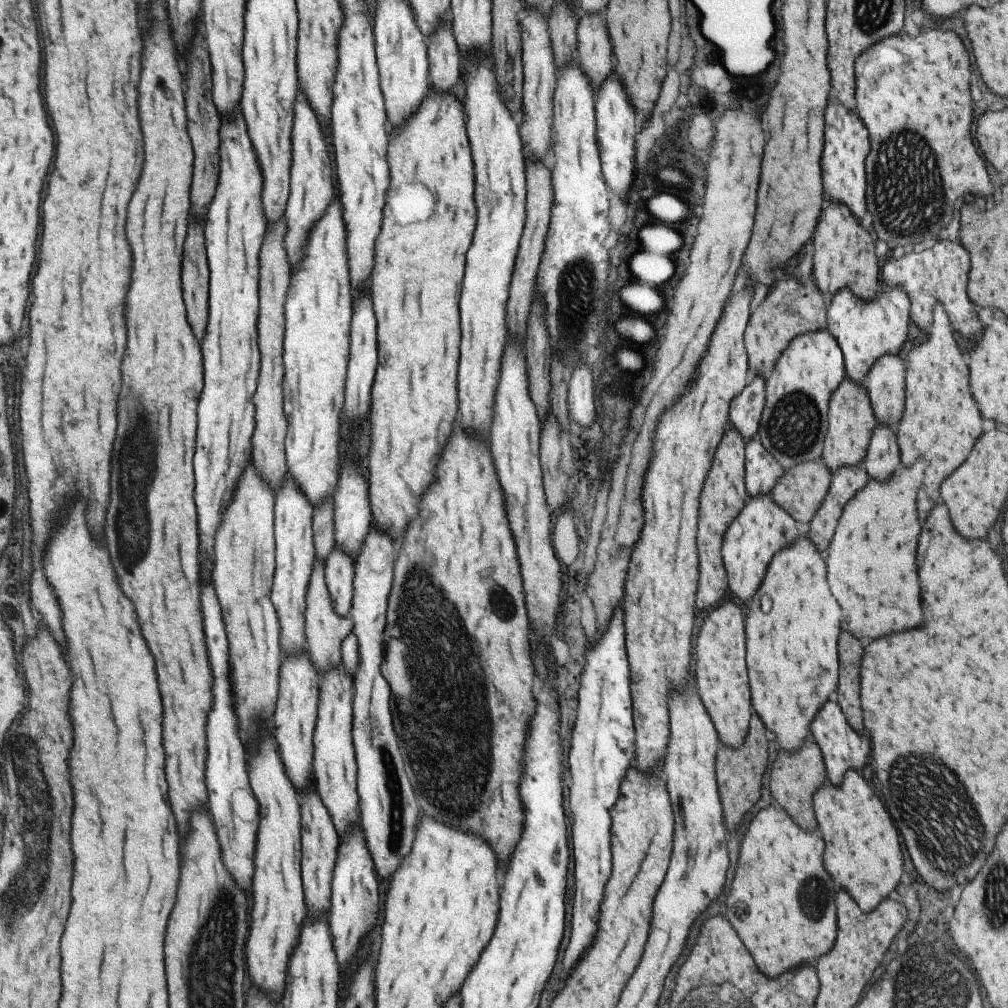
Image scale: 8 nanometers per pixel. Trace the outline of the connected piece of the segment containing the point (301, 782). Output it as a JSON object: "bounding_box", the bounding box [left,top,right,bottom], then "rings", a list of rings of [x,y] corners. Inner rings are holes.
{"bounding_box":[273,651,319,790],"rings":[[[305,651],[297,657],[283,657],[278,674],[279,692],[277,708],[273,714],[273,738],[277,744],[277,754],[285,768],[285,776],[297,790],[305,790],[309,786],[311,776],[311,736],[315,728],[315,712],[318,707],[319,678]]]}

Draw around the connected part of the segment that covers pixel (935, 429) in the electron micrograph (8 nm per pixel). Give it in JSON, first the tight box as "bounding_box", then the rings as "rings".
{"bounding_box":[897,301,983,520],"rings":[[[938,301],[932,310],[932,321],[926,332],[927,340],[911,349],[907,354],[907,368],[904,370],[905,410],[899,420],[899,428],[897,428],[897,446],[901,452],[901,466],[905,466],[905,468],[911,466],[915,462],[915,458],[925,460],[925,464],[929,466],[929,470],[925,472],[923,486],[917,492],[917,518],[919,520],[925,520],[929,510],[935,506],[935,500],[939,496],[937,488],[943,482],[943,478],[947,478],[953,470],[957,470],[957,466],[963,464],[963,460],[967,458],[975,440],[983,432],[979,410],[977,410],[977,406],[969,394],[969,386],[967,386],[967,366],[963,364],[963,356],[955,344],[948,316],[943,305]]]}

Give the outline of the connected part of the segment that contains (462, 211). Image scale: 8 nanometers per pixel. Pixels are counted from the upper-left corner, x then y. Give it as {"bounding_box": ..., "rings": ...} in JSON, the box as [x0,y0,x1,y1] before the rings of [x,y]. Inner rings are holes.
{"bounding_box":[367,94,475,540],"rings":[[[429,94],[427,100],[419,106],[419,110],[413,114],[413,120],[401,128],[395,136],[389,136],[389,192],[385,192],[385,212],[381,220],[381,232],[377,236],[377,256],[375,266],[371,272],[371,302],[373,302],[373,314],[377,320],[377,372],[371,388],[371,406],[369,406],[369,454],[367,454],[367,472],[369,472],[369,505],[372,516],[372,526],[377,532],[389,534],[393,540],[403,540],[407,524],[417,516],[417,504],[423,496],[425,488],[433,484],[435,480],[435,466],[439,462],[439,456],[443,452],[443,446],[447,444],[451,436],[451,424],[457,414],[457,384],[455,384],[455,372],[457,372],[457,348],[459,348],[459,316],[457,316],[457,300],[459,300],[459,288],[461,288],[461,276],[463,276],[463,256],[471,242],[471,232],[475,226],[475,206],[473,206],[473,164],[469,154],[469,142],[465,136],[465,122],[461,108],[457,100],[451,94]]]}

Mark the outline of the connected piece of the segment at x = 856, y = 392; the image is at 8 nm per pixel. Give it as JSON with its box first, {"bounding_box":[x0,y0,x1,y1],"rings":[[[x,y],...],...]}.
{"bounding_box":[821,376,877,472],"rings":[[[845,376],[833,391],[828,402],[828,425],[821,456],[821,462],[827,470],[833,472],[842,466],[855,467],[861,465],[866,455],[869,437],[876,425],[877,422],[864,388],[852,383]]]}

